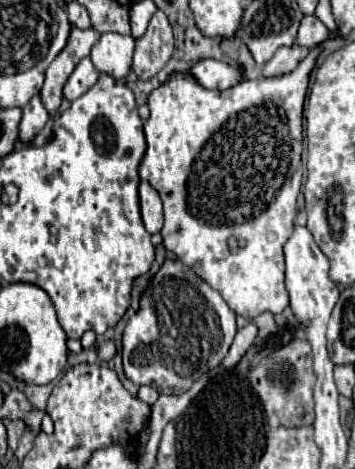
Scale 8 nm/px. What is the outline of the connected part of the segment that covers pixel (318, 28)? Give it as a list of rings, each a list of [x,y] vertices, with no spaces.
[[[303,16],[301,26],[299,26],[299,34],[297,34],[297,44],[305,46],[305,48],[315,48],[317,44],[325,42],[329,38],[329,30],[327,26],[317,18],[317,16]]]

